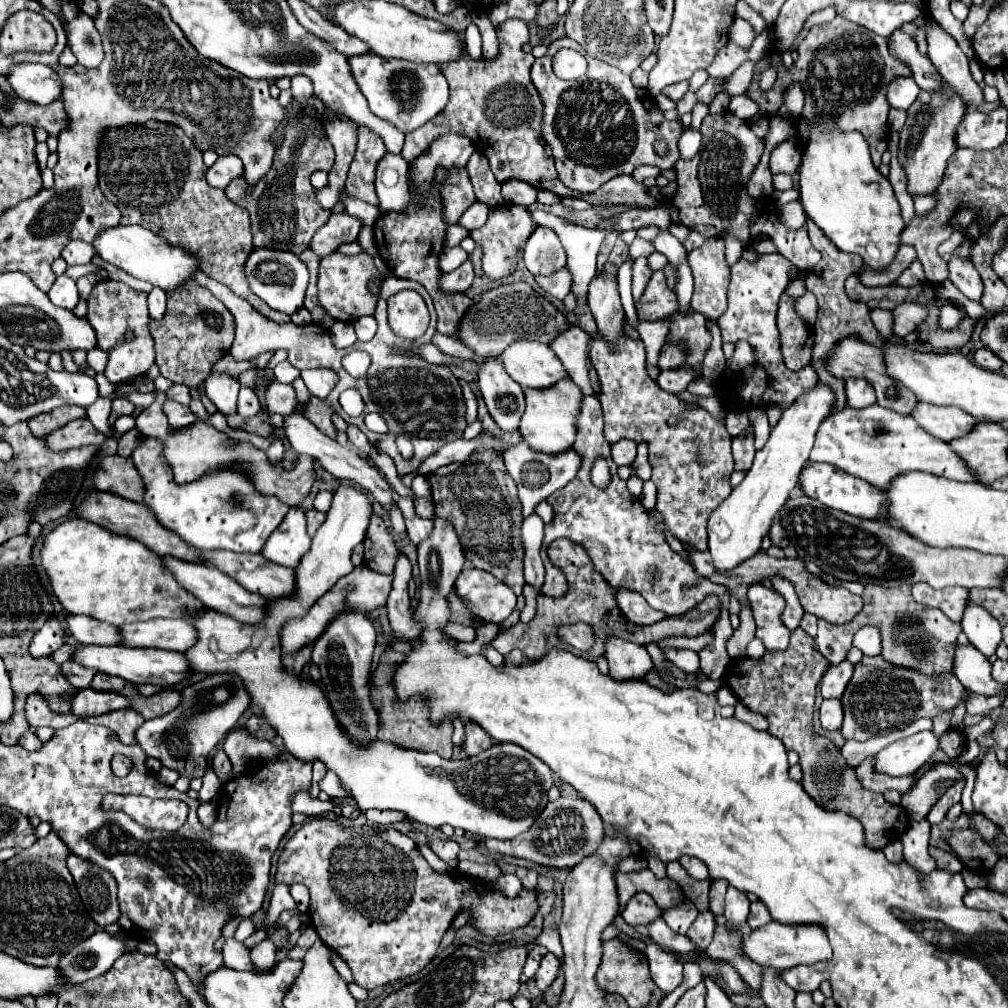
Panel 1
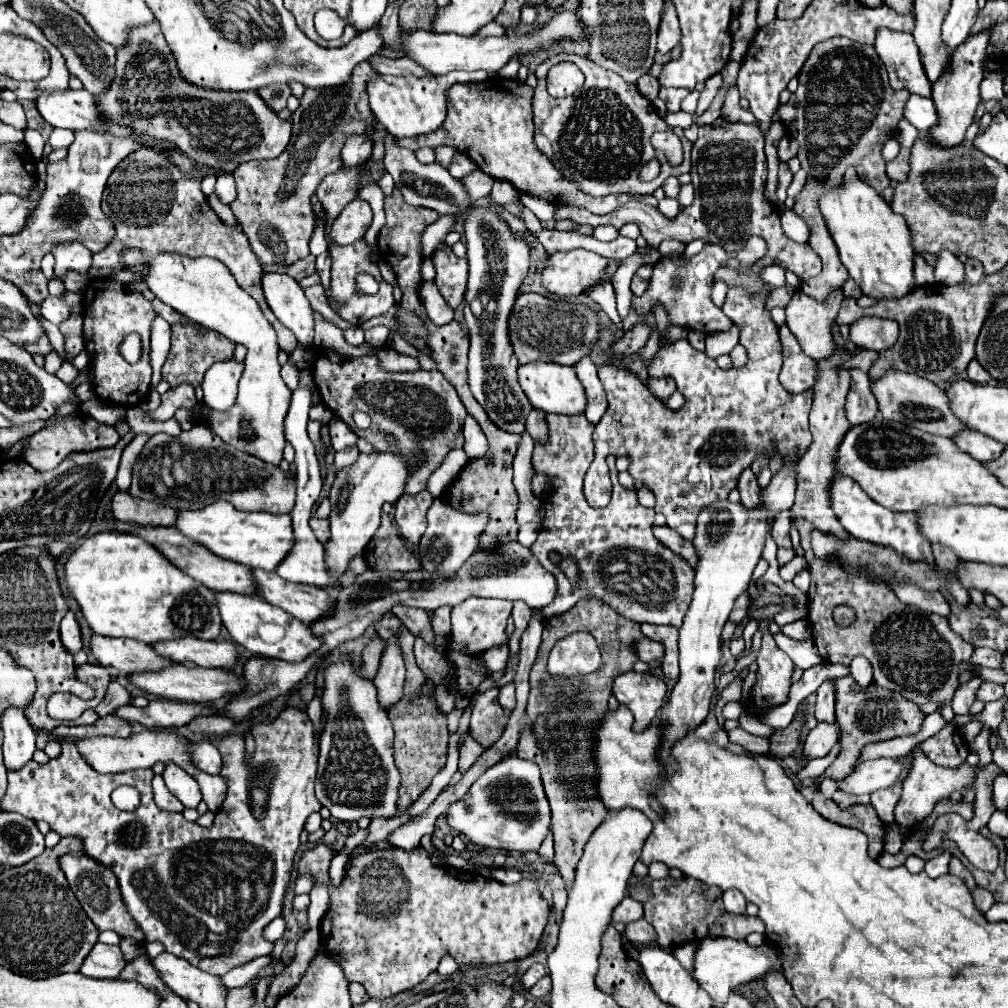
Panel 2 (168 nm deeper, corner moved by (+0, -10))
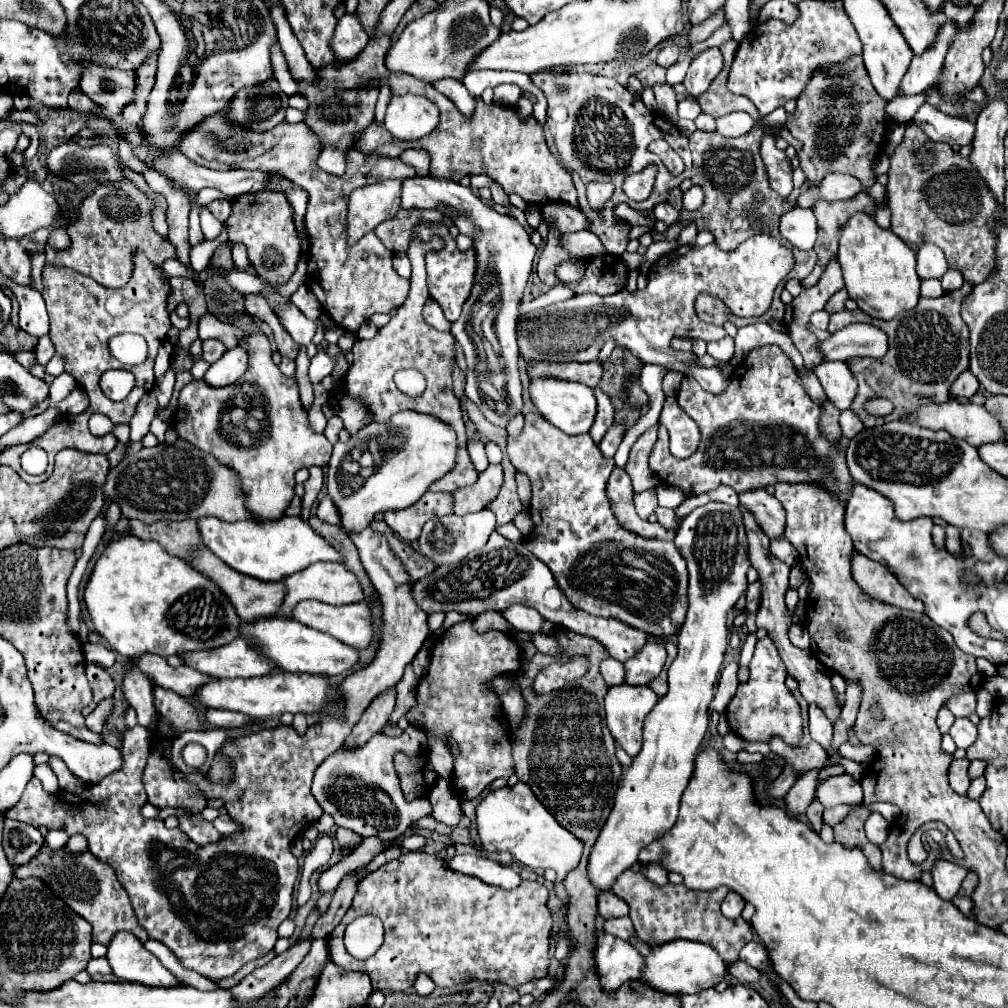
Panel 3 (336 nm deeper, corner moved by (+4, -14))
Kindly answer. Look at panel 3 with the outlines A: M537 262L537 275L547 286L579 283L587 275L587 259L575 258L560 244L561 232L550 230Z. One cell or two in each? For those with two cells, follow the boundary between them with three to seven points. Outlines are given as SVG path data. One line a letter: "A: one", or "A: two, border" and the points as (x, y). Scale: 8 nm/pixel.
A: two, border (575, 258), (566, 258), (554, 268), (556, 278), (561, 283)

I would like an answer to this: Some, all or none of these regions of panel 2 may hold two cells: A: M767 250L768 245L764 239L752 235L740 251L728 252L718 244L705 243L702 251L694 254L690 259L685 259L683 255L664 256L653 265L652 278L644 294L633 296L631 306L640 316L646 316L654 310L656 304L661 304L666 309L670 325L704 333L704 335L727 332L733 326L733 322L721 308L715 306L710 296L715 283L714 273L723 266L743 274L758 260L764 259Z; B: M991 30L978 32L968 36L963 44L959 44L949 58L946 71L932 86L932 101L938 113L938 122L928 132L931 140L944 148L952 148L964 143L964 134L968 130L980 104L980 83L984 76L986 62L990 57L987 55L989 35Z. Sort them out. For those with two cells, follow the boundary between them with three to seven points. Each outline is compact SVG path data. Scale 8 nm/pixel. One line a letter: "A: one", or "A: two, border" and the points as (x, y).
A: one
B: one

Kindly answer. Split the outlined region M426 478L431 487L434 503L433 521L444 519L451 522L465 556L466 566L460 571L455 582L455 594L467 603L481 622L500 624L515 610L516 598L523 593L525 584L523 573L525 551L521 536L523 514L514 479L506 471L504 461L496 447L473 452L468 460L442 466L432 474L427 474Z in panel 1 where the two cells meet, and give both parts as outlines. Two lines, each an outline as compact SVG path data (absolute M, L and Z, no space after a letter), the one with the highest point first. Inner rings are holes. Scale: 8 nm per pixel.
M491 447L473 452L468 460L442 466L432 474L427 474L426 478L431 487L431 497L434 503L433 521L444 519L451 522L462 545L466 566L489 572L520 596L523 593L523 584L525 584L523 573L525 551L521 536L522 507L518 499L517 485L506 471L498 448Z
M463 567L455 582L455 591L481 622L500 624L516 608L517 594L484 570Z

